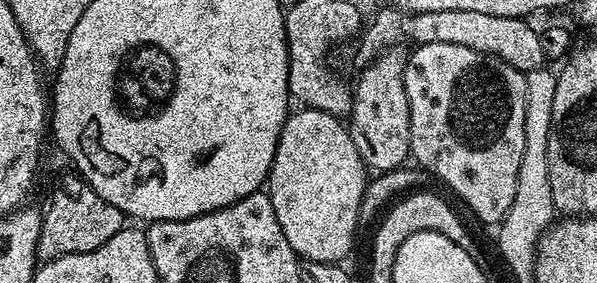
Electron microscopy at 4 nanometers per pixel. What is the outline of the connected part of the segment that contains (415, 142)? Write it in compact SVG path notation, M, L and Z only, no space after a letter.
M421 43L415 48L415 50L416 52L411 52L411 54L408 55L408 64L406 65L406 69L404 70L406 101L410 101L410 145L412 146L410 152L411 158L413 160L417 159L417 161L415 160L415 162L419 164L419 166L423 168L423 170L427 171L429 175L439 180L439 182L441 179L441 181L444 182L445 185L448 186L449 189L452 190L453 193L456 194L457 197L460 198L461 201L464 202L465 205L468 206L469 209L472 210L473 213L481 219L482 222L492 223L492 225L499 224L500 220L504 218L504 214L506 214L506 212L510 209L510 201L514 201L514 193L516 192L516 186L518 185L518 165L522 165L522 153L526 149L526 81L524 80L525 72L514 69L510 65L506 65L506 61L502 61L501 59L495 59L493 55L483 55L482 53L478 53L474 49L468 49L466 45L442 45L441 43L426 45L425 43Z

